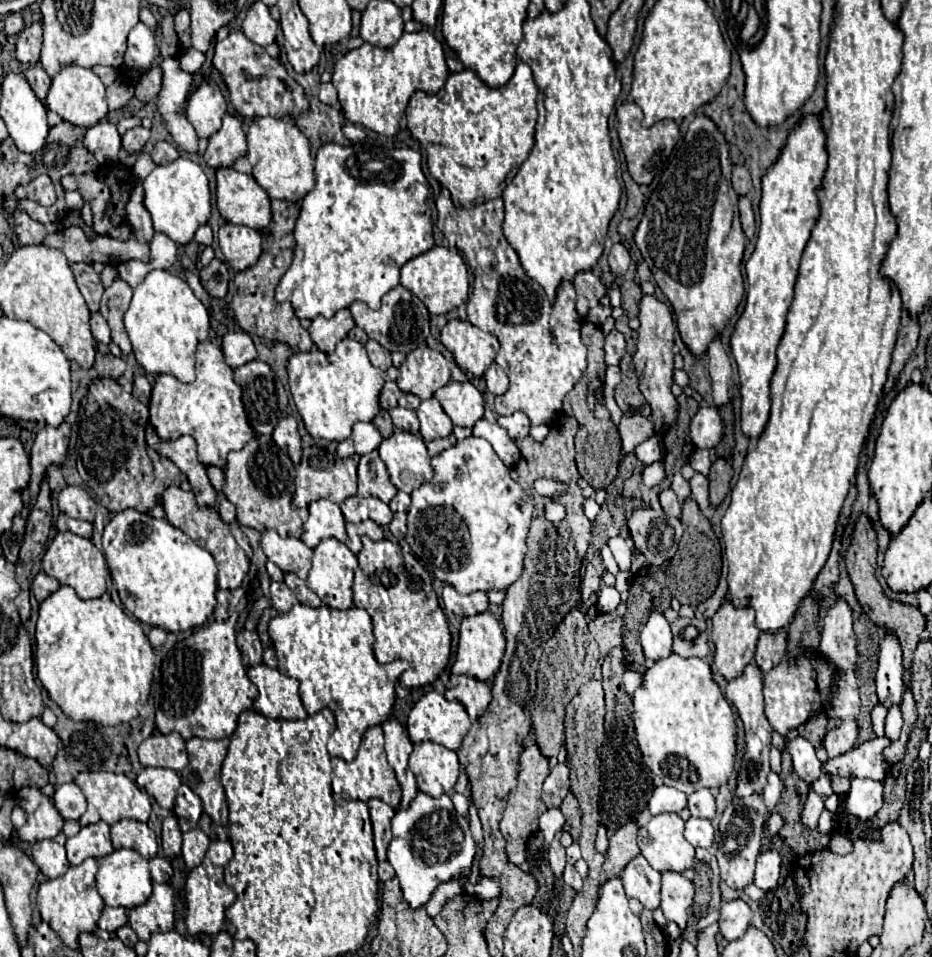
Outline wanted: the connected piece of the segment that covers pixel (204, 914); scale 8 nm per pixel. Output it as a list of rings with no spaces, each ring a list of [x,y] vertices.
[[[214,838],[208,846],[204,860],[194,870],[190,870],[190,874],[186,878],[186,886],[184,886],[186,904],[188,904],[186,926],[188,926],[190,934],[216,934],[220,930],[226,930],[224,912],[236,900],[236,894],[224,882],[224,866],[228,864],[230,858],[232,858],[232,844],[228,840]]]

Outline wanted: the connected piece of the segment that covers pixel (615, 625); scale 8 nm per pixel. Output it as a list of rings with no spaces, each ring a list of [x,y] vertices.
[[[624,604],[622,610],[616,610],[612,614],[598,614],[588,624],[588,630],[600,644],[602,656],[606,656],[618,644],[622,644],[622,614],[624,614]]]

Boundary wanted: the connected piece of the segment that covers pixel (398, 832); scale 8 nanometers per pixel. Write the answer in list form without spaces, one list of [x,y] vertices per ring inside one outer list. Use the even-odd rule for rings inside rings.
[[[418,792],[408,808],[396,808],[392,818],[392,842],[388,846],[387,861],[400,880],[404,900],[412,910],[428,904],[434,890],[450,880],[460,880],[464,892],[472,892],[470,872],[476,854],[476,842],[470,834],[468,820],[460,816],[450,798],[440,798]]]

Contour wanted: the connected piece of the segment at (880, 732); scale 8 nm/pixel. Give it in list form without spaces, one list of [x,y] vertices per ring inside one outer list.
[[[878,704],[872,710],[872,728],[874,728],[874,736],[884,736],[884,722],[886,722],[886,708],[882,704]]]

